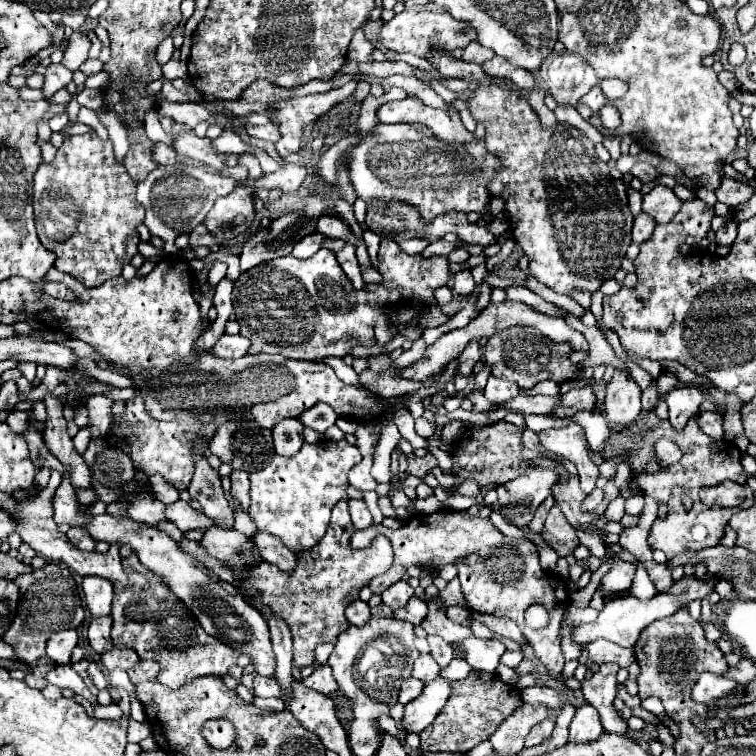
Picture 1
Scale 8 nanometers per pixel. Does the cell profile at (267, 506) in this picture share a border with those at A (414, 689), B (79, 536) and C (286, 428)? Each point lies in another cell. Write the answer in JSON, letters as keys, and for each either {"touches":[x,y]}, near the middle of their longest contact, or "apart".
{"A":"apart","B":"apart","C":{"touches":[291,455]}}

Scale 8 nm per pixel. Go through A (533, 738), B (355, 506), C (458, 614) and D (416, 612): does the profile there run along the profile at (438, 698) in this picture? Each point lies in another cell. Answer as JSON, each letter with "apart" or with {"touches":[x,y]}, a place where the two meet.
{"A":"apart","B":"apart","C":"apart","D":"apart"}

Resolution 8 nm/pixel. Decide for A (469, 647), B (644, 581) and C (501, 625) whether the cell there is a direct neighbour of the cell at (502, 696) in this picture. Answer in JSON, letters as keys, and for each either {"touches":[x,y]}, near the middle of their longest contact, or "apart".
{"A":{"touches":[483,671]},"B":"apart","C":"apart"}

